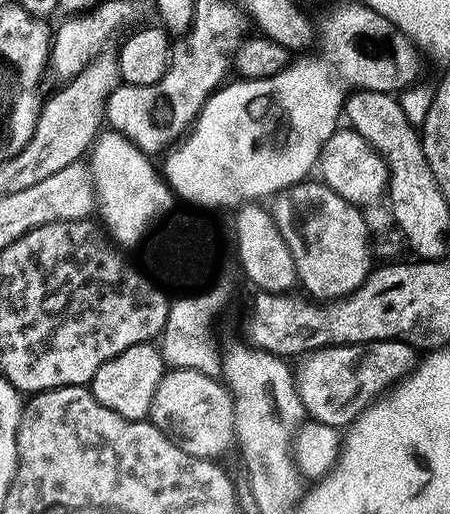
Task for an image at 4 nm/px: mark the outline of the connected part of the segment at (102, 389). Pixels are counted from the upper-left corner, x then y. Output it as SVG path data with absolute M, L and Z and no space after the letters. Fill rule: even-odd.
M155 342L135 343L101 365L94 373L90 390L94 398L106 405L106 409L114 409L114 413L127 419L147 420L154 401L154 389L158 389L158 381L162 381L165 370L166 364Z

